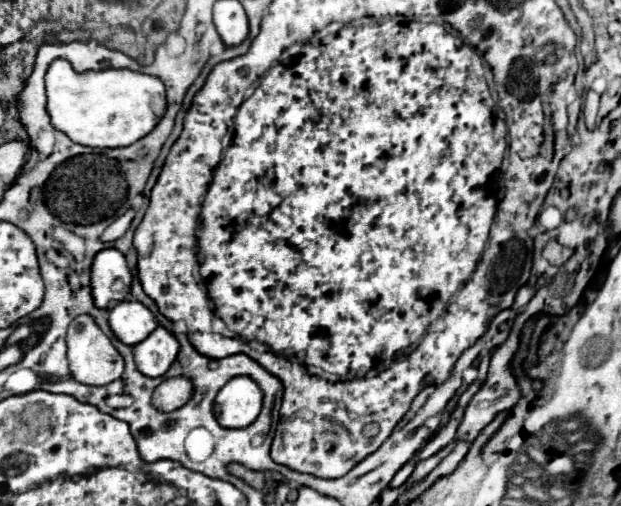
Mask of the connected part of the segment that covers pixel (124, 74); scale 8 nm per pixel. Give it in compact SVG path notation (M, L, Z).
M56 59L46 73L46 95L52 125L74 143L88 147L128 147L146 137L166 113L166 85L154 75L130 69L102 69L76 73L64 59Z

